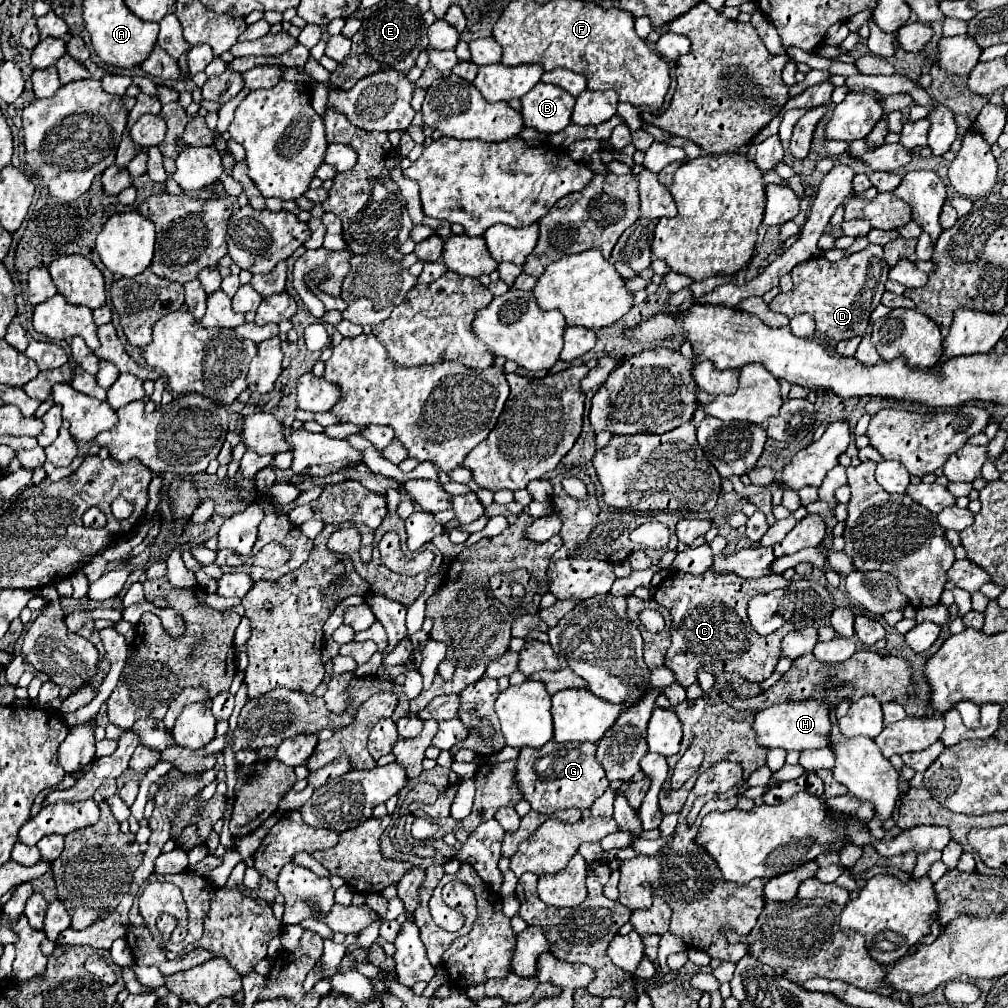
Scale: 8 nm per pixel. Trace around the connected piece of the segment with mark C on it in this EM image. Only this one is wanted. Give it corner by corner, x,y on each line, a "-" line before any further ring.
672,572
666,580
666,588
662,590
662,582
656,586
656,602
666,606
672,614
672,644
666,652
666,666
676,674
678,684
682,684
684,688
698,684
698,668
704,668
706,672
710,672
712,676
720,676
724,672
728,674
740,674
744,680
748,682
762,682
764,678
768,678
774,670
776,662
778,662
778,654
780,654
780,640
796,630
800,624
786,624
780,630
772,632
770,636
760,636
752,626
750,620
746,616
746,606
750,602
750,598
754,594
760,592
772,592
776,588
784,588
786,580
782,576
766,576
766,578
738,578
736,574
712,574
712,572
704,572
700,576
694,574
686,574
686,572

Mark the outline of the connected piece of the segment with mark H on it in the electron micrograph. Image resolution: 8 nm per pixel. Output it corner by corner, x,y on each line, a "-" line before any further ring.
818,700
806,702
784,702
772,708
766,708
756,714
752,722
754,738
764,748
784,748
784,750
816,750
828,746
830,718
828,706

